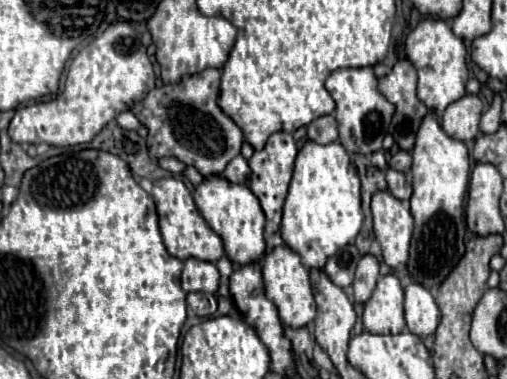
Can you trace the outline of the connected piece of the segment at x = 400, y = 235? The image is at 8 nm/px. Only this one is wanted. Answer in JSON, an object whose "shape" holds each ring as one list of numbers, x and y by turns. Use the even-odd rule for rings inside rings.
{"shape":[[387,190,373,194,371,212,375,238,383,248,385,264,395,272,403,270,409,258,409,240,413,232,411,212]]}

